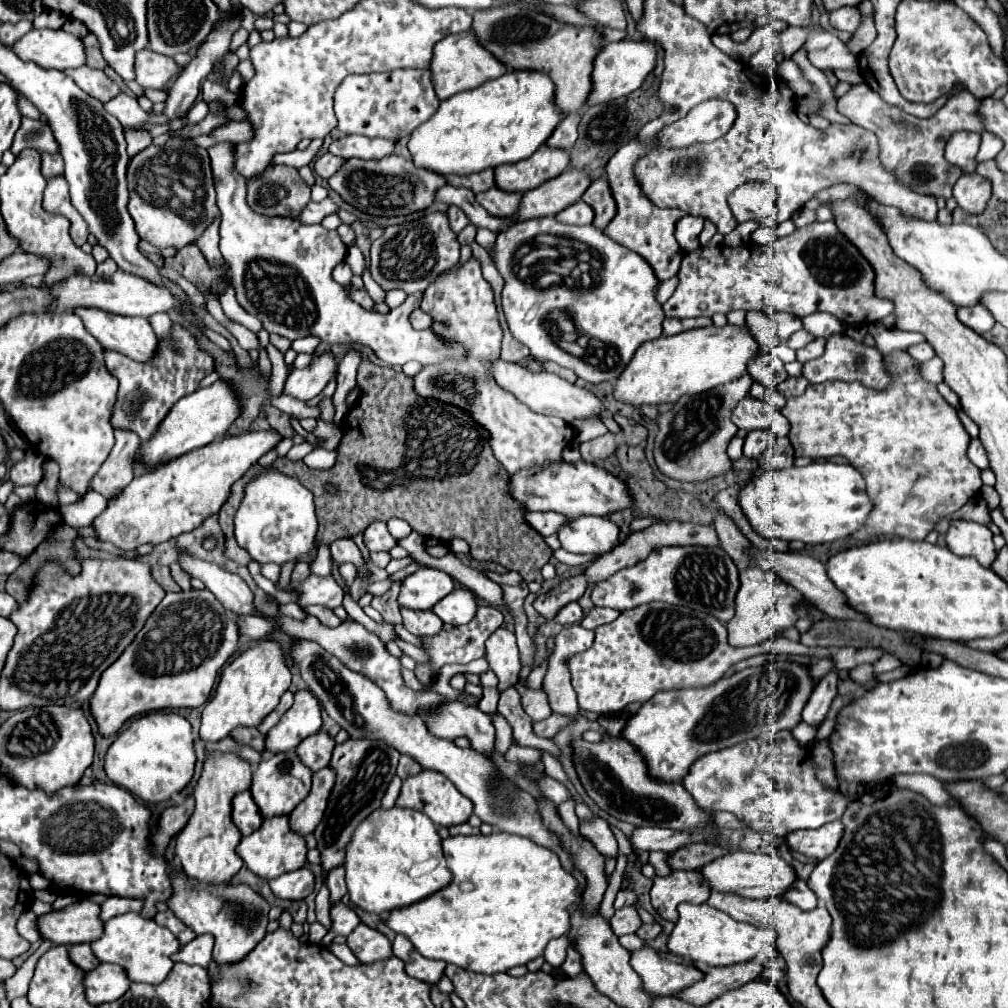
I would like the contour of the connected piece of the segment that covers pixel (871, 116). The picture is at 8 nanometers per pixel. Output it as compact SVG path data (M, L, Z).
M867 83L851 85L851 89L837 99L837 111L851 119L851 123L869 129L879 139L879 159L895 175L895 179L911 187L917 193L927 193L933 197L949 199L953 183L963 175L963 171L945 159L945 143L955 131L977 131L983 133L983 117L979 113L980 100L969 91L953 95L933 117L919 119L893 107L881 99L879 93L869 89Z

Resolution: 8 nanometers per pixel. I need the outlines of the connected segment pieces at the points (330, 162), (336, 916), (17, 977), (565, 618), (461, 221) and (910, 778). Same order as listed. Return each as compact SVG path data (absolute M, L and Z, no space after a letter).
M323 153L321 157L317 157L315 161L315 173L323 179L331 177L331 173L335 173L335 169L339 169L339 165L343 165L343 159L341 157L335 157L331 153Z
M343 901L335 903L333 909L331 909L331 927L329 927L327 935L321 940L320 944L328 947L332 943L333 937L337 937L337 935L347 937L357 925L359 925L357 913L351 907L347 907Z
M43 938L40 947L33 953L33 955L25 960L15 975L4 981L4 986L7 988L6 997L9 1001L27 995L29 983L34 974L37 961L43 953L51 948L52 945L51 941Z
M577 601L565 605L555 617L555 621L561 623L561 625L573 625L573 623L579 623L581 619L583 619L583 609L581 609L581 605Z
M449 207L447 217L449 217L449 227L453 229L453 233L459 233L459 231L461 231L465 225L469 225L469 219L465 217L465 213L463 213L461 209Z
M923 773L895 775L891 783L925 795L933 805L955 805L955 801L951 801L951 797L947 797L947 791L941 787L941 781L931 775L923 775Z

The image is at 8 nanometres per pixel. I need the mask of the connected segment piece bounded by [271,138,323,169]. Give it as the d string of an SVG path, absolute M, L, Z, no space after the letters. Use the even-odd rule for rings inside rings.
M313 139L309 145L309 149L305 149L305 151L299 151L299 149L295 149L295 151L291 151L291 153L283 153L283 155L277 155L271 163L285 163L285 165L291 165L291 167L295 167L295 169L299 169L299 167L303 167L303 165L309 165L311 161L313 161L313 157L317 155L317 151L321 149L321 145L323 145L323 139Z

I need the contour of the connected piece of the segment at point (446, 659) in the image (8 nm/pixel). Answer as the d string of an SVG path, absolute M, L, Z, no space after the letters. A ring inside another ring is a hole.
M479 607L477 609L477 615L473 617L471 623L467 625L461 625L461 627L455 627L453 629L453 635L445 635L445 633L439 633L439 637L423 637L425 645L427 645L427 653L431 655L431 667L425 667L425 665L417 665L415 669L415 675L419 681L423 683L429 683L431 681L431 669L439 671L441 665L445 663L469 663L473 659L479 659L485 655L485 641L487 637L499 629L503 623L503 613L499 609L493 609L493 607Z

